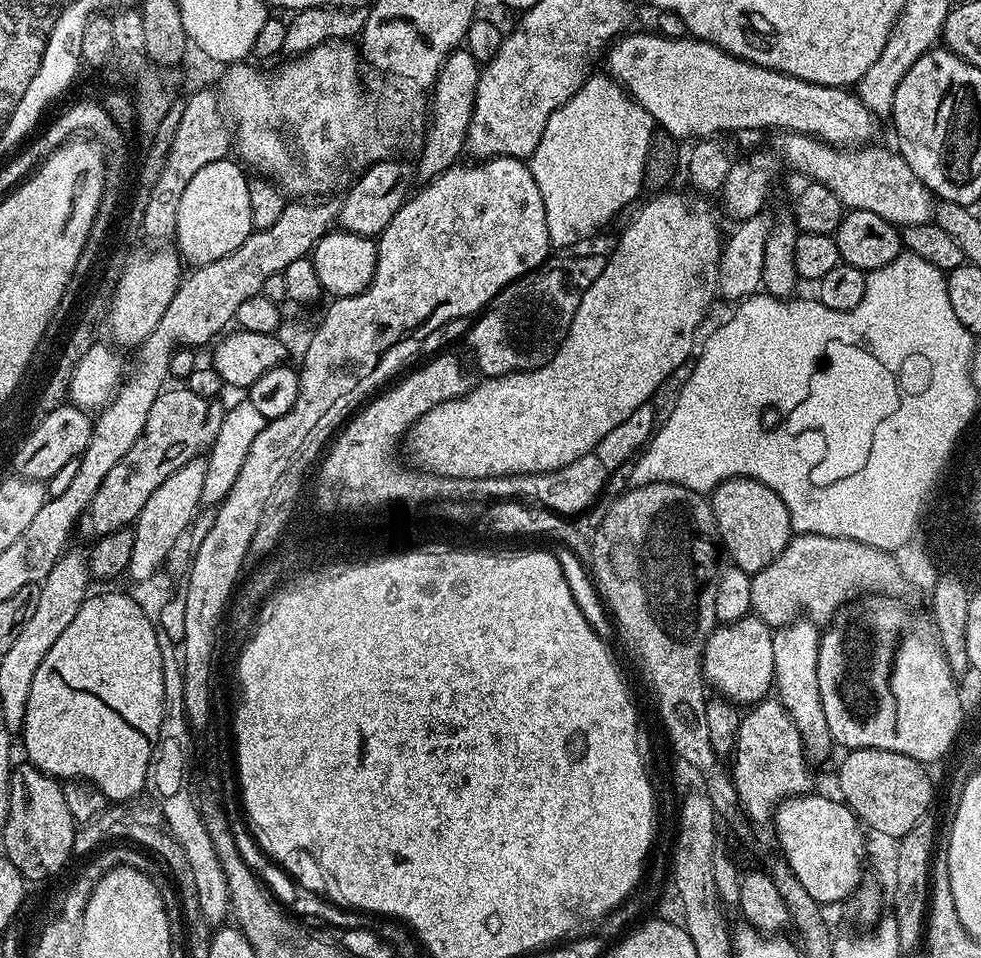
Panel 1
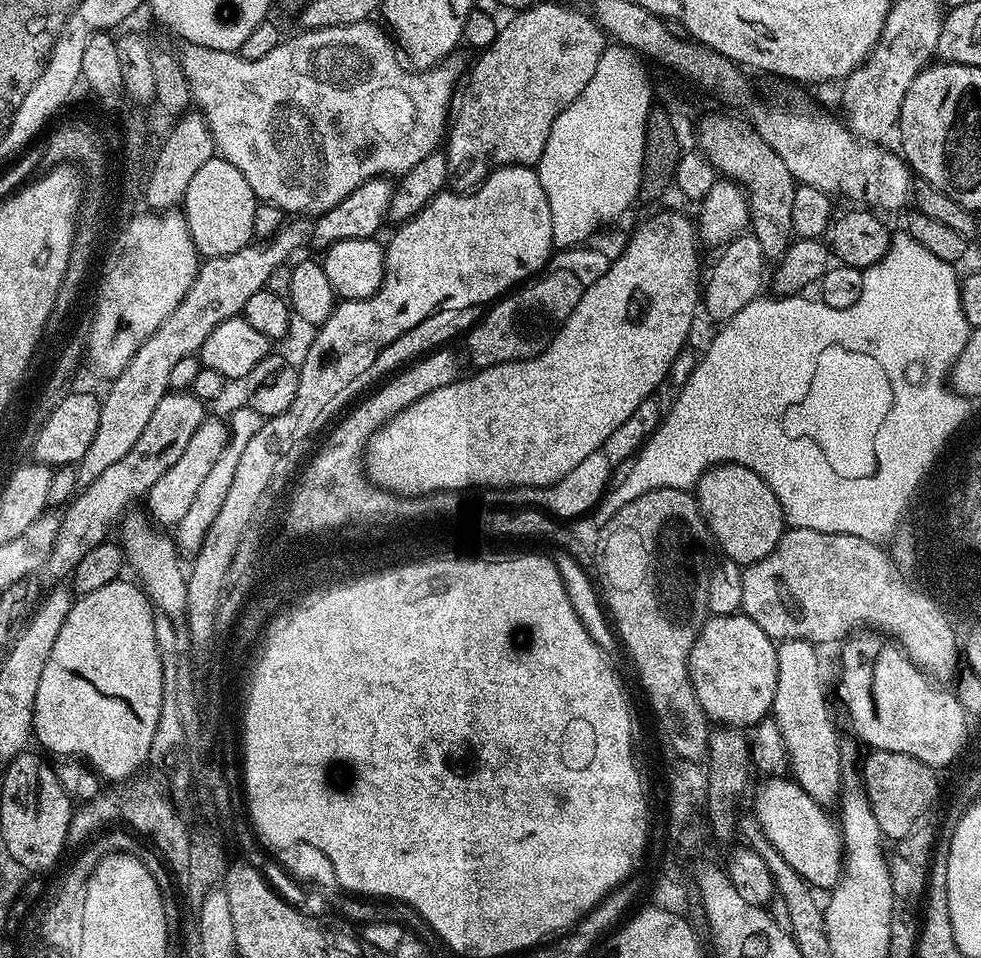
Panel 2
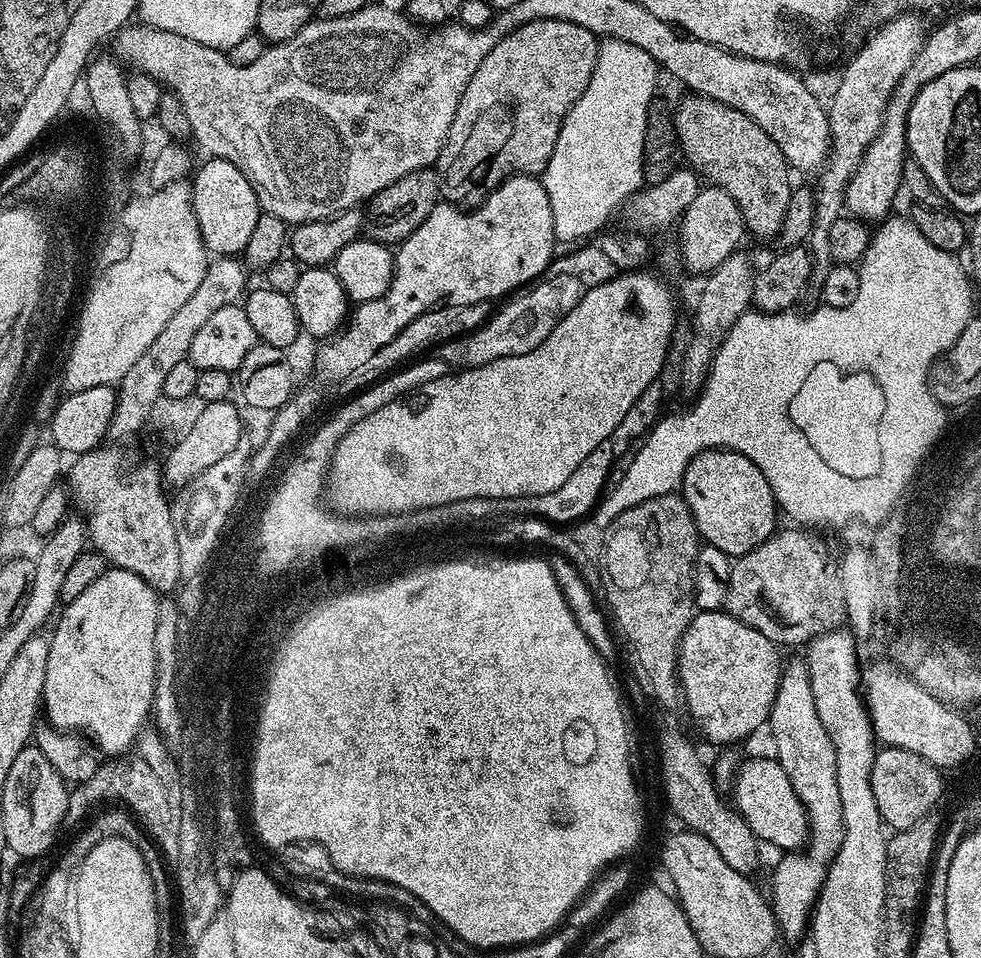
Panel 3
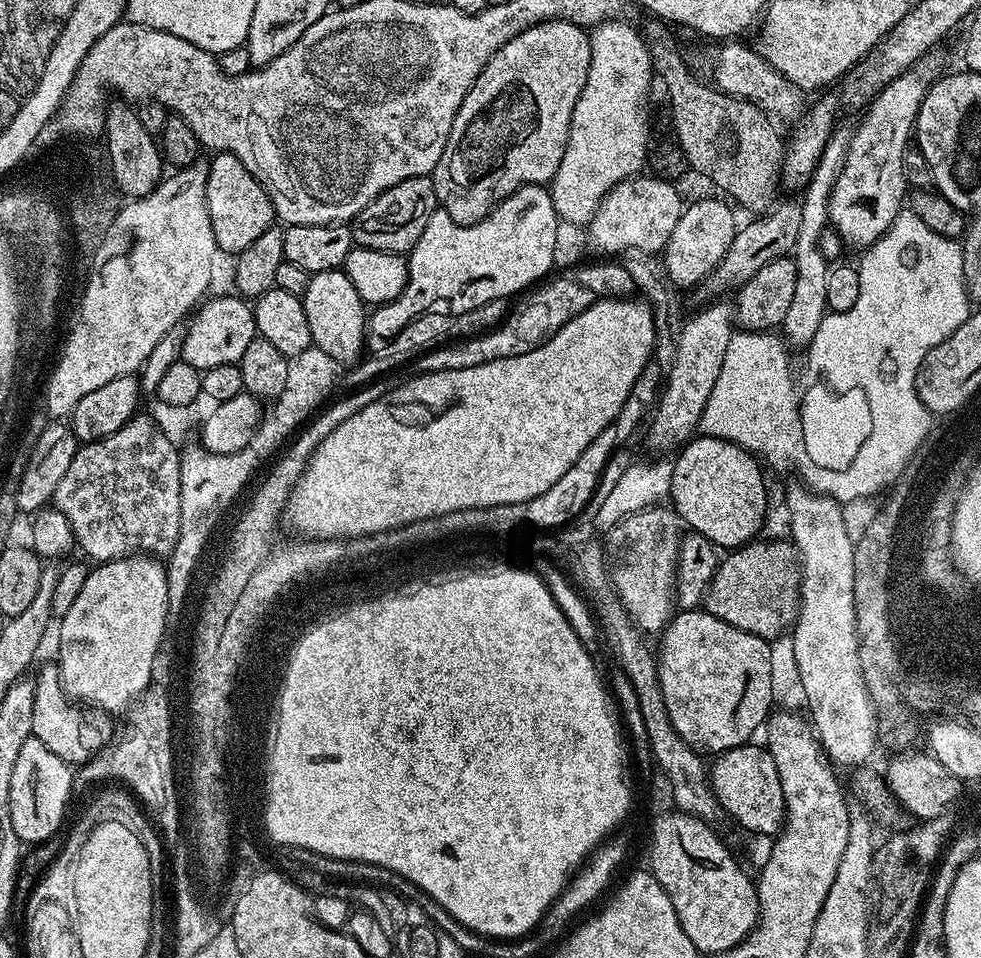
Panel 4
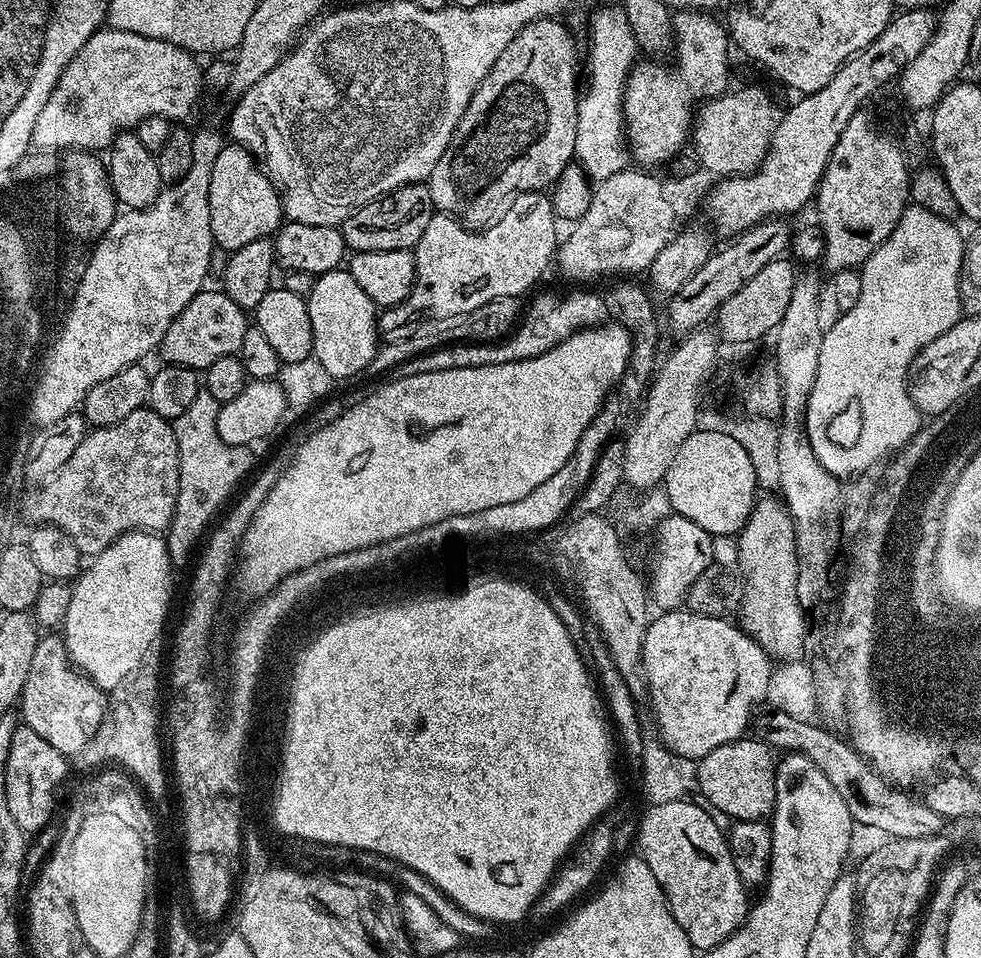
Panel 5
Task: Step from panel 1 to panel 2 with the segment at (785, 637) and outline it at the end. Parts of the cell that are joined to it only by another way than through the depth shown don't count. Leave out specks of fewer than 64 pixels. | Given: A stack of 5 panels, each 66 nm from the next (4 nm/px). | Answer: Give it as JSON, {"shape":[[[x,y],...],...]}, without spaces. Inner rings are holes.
{"shape":[[[805,639],[777,643],[778,686],[774,690],[770,716],[784,739],[791,779],[802,786],[814,802],[828,806],[839,797],[842,787],[842,743],[828,710],[820,656],[816,651],[817,645]]]}

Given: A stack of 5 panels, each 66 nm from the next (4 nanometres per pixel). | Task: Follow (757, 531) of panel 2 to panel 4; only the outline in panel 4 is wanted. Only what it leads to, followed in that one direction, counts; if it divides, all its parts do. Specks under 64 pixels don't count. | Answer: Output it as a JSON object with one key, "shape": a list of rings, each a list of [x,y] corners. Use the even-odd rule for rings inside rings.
{"shape":[[[703,434],[689,439],[680,450],[680,454],[675,456],[672,463],[670,500],[681,521],[691,531],[705,536],[720,550],[740,549],[745,544],[755,541],[758,536],[756,531],[763,526],[764,515],[768,512],[768,488],[764,485],[764,472],[760,469],[761,461],[747,448],[742,448],[729,440]]]}

